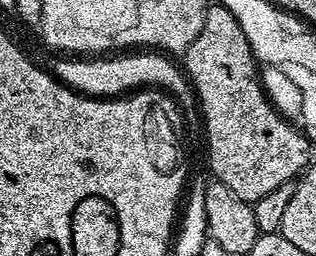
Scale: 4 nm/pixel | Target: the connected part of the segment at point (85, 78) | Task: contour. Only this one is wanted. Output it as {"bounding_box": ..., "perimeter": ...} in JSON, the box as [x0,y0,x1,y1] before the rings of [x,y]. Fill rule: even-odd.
{"bounding_box":[53,49,197,108],"perimeter":[[[151,49],[119,53],[114,57],[59,57],[53,74],[60,83],[92,97],[119,97],[136,89],[158,89],[170,95],[180,108],[194,108],[197,103],[194,90],[180,64],[178,67],[171,59],[174,58]]]}

